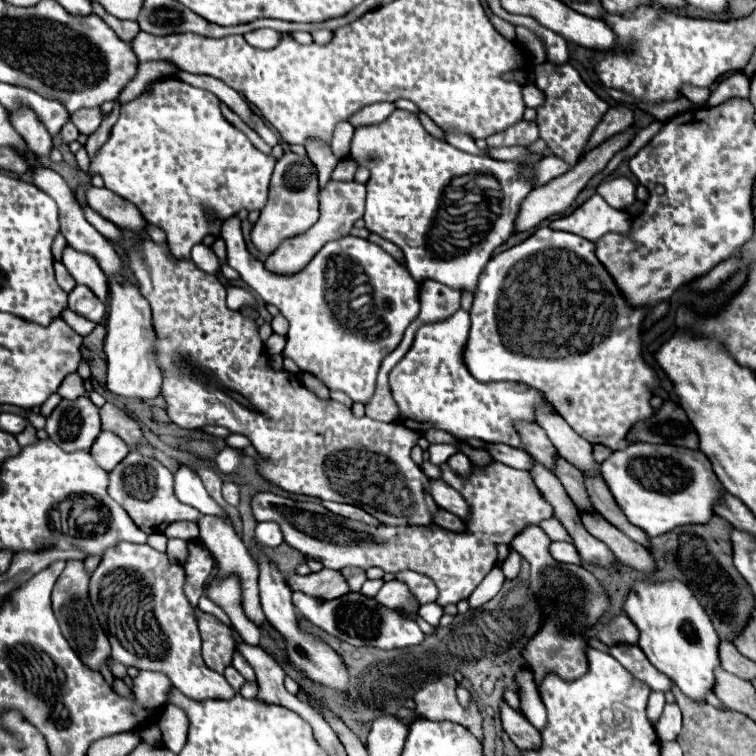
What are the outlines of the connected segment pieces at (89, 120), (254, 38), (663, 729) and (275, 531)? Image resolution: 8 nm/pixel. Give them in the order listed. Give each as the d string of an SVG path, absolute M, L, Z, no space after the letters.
M83 108L83 110L75 112L75 114L71 114L71 122L73 122L73 124L79 128L79 132L85 134L85 136L93 134L93 132L99 128L101 120L103 120L101 108Z
M269 28L253 30L253 32L249 32L249 34L243 34L243 38L245 38L251 46L257 46L257 48L263 48L263 50L275 48L277 42L279 42L279 34L277 34L275 30L269 30Z
M667 704L659 722L655 724L655 730L657 730L657 736L661 742L667 742L667 740L675 740L681 732L681 712L679 712L679 706L677 704Z
M259 522L255 530L255 538L261 546L279 546L283 542L283 532L275 522Z

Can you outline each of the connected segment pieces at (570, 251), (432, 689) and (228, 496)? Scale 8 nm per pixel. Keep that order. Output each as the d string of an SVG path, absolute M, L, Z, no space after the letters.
M541 226L525 242L493 256L487 262L485 270L481 272L481 276L477 280L477 288L475 288L475 294L473 294L473 306L471 306L469 314L471 314L471 330L469 330L469 336L467 336L467 346L463 350L463 364L467 366L471 376L481 380L481 382L507 380L507 382L523 382L529 388L535 388L553 406L553 410L557 414L561 414L565 418L565 422L587 442L603 444L611 450L617 450L617 444L621 444L625 440L625 434L629 432L631 424L635 424L635 420L647 420L647 416L651 416L653 408L649 404L649 400L651 400L649 390L655 388L659 380L655 376L655 370L651 366L647 366L641 358L639 328L641 328L641 322L643 322L647 310L645 308L633 310L633 308L627 306L621 292L615 290L615 282L611 280L611 276L607 276L607 270L603 268L603 264L599 264L599 260L595 256L595 244L591 244L589 240L583 240L581 236L575 236L575 234L569 234L569 232L553 230L549 226Z
M451 674L441 676L435 682L429 682L421 690L413 694L415 710L413 720L427 718L427 720L449 720L455 724L465 726L479 742L483 742L483 718L477 708L475 698L471 696L469 708L465 710L455 696L457 682Z
M223 482L223 498L227 504L237 506L240 502L237 484L233 484L233 482Z

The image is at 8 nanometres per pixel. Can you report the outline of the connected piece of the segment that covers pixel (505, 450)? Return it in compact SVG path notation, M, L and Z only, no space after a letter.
M485 444L485 450L491 454L495 462L501 462L505 466L519 468L519 470L531 470L533 466L531 456L521 448L511 448L507 444Z

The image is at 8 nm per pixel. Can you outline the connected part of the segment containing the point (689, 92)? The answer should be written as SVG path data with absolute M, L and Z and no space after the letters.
M683 86L681 94L685 94L685 98L689 98L695 106L703 106L705 100L709 98L711 90L709 88L695 88L695 86Z

